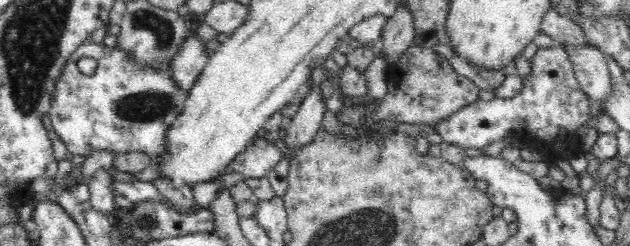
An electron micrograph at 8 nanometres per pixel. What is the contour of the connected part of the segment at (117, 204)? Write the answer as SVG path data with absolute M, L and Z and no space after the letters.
M134 180L131 183L123 183L123 181L114 181L112 191L114 207L120 210L131 211L137 205L151 200L161 201L172 206L151 182L143 183L143 181Z

